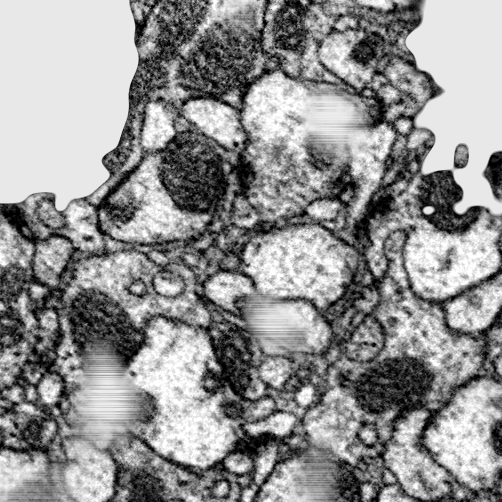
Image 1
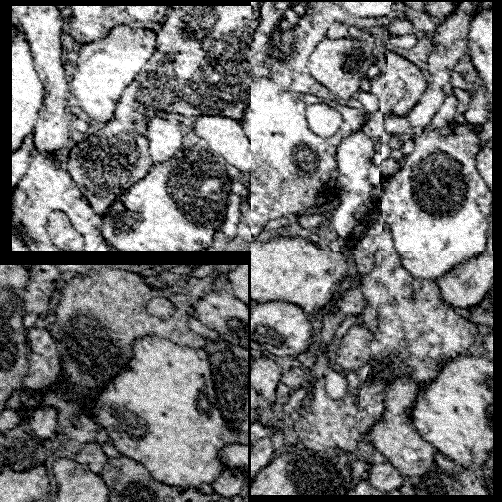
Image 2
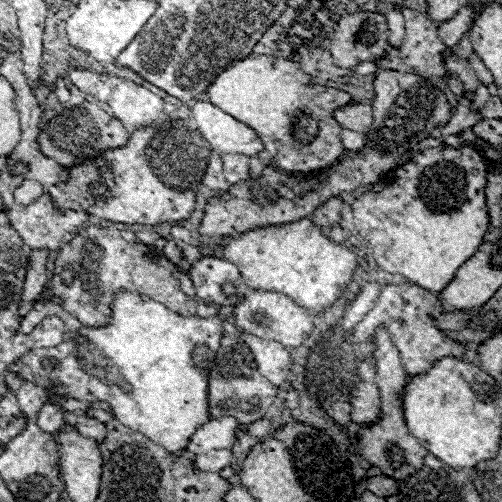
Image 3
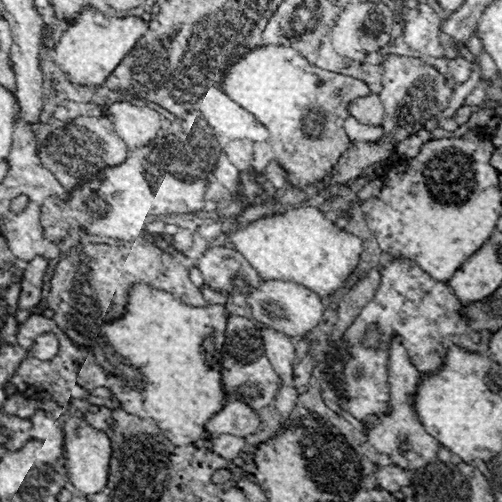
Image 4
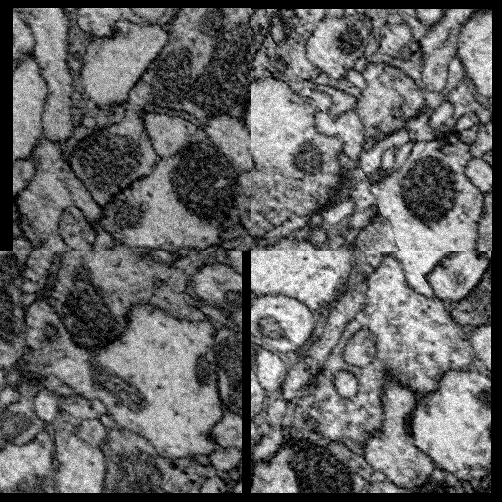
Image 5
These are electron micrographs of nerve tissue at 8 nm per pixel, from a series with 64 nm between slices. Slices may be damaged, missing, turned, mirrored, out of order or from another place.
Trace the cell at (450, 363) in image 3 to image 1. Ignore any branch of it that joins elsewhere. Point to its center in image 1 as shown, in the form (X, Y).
(470, 437)

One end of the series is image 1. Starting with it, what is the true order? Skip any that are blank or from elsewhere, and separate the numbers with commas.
1, 2, 5, 4, 3

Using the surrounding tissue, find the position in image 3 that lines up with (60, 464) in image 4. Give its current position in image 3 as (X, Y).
(54, 477)

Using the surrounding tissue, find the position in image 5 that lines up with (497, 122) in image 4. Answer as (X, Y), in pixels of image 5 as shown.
(474, 133)

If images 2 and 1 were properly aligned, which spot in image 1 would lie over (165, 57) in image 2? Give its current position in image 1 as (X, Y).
(155, 40)

